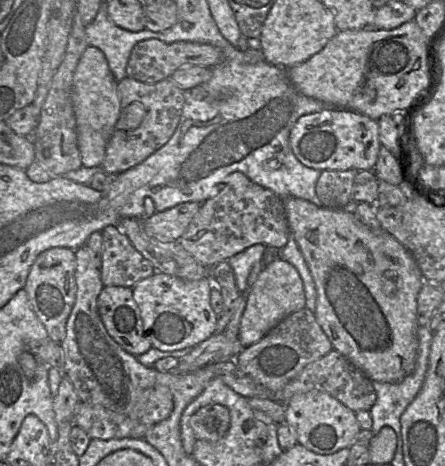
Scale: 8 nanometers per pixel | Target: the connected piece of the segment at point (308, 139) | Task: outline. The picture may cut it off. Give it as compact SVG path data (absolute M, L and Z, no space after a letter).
M325 109L301 116L290 131L289 144L296 158L309 168L320 171L373 171L381 147L379 123L352 110Z

